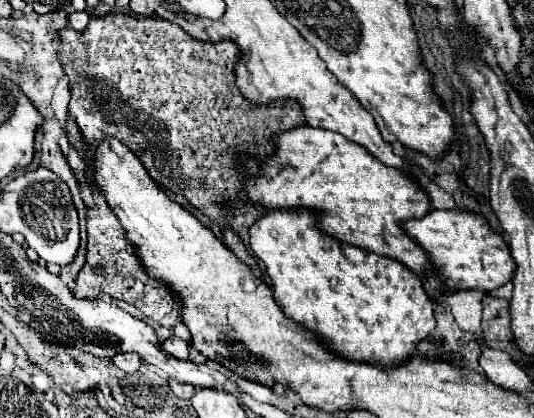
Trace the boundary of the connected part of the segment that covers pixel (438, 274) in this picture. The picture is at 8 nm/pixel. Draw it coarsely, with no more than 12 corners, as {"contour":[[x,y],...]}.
{"contour":[[431,210],[401,224],[429,256],[425,292],[491,292],[509,246],[483,216]]}

